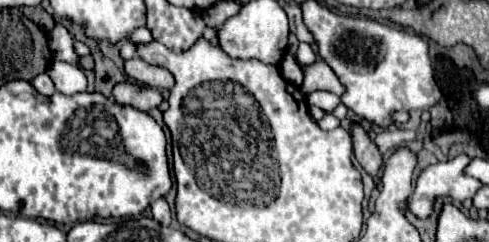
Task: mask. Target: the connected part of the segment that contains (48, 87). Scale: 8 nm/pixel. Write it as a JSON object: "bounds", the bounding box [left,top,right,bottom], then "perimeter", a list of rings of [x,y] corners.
{"bounds":[31,74,55,96],"perimeter":[[[39,74],[39,76],[35,76],[31,84],[35,86],[37,92],[41,92],[41,94],[45,94],[45,96],[51,96],[51,94],[55,92],[55,86],[53,86],[53,82],[51,82],[51,78],[49,78],[47,74]]]}

